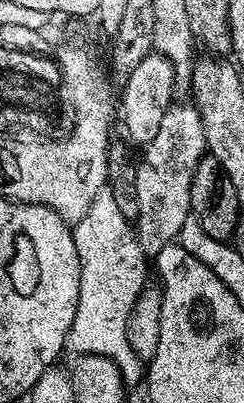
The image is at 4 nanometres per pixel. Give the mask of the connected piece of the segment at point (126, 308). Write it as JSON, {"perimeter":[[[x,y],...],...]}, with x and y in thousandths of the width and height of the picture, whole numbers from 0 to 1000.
{"perimeter":[[[426,469],[398,479],[365,529],[332,548],[299,558],[291,576],[299,598],[316,608],[316,638],[332,648],[332,707],[316,737],[316,777],[299,787],[299,806],[275,829],[275,861],[307,868],[311,883],[426,881],[459,891],[504,931],[504,948],[549,955],[574,948],[594,931],[594,901],[570,891],[516,841],[516,811],[529,806],[533,779],[545,777],[549,752],[590,715],[607,710],[602,655],[611,643],[586,630],[582,613],[557,583],[557,566],[541,546],[496,529],[496,509],[463,499],[451,471]]]}

